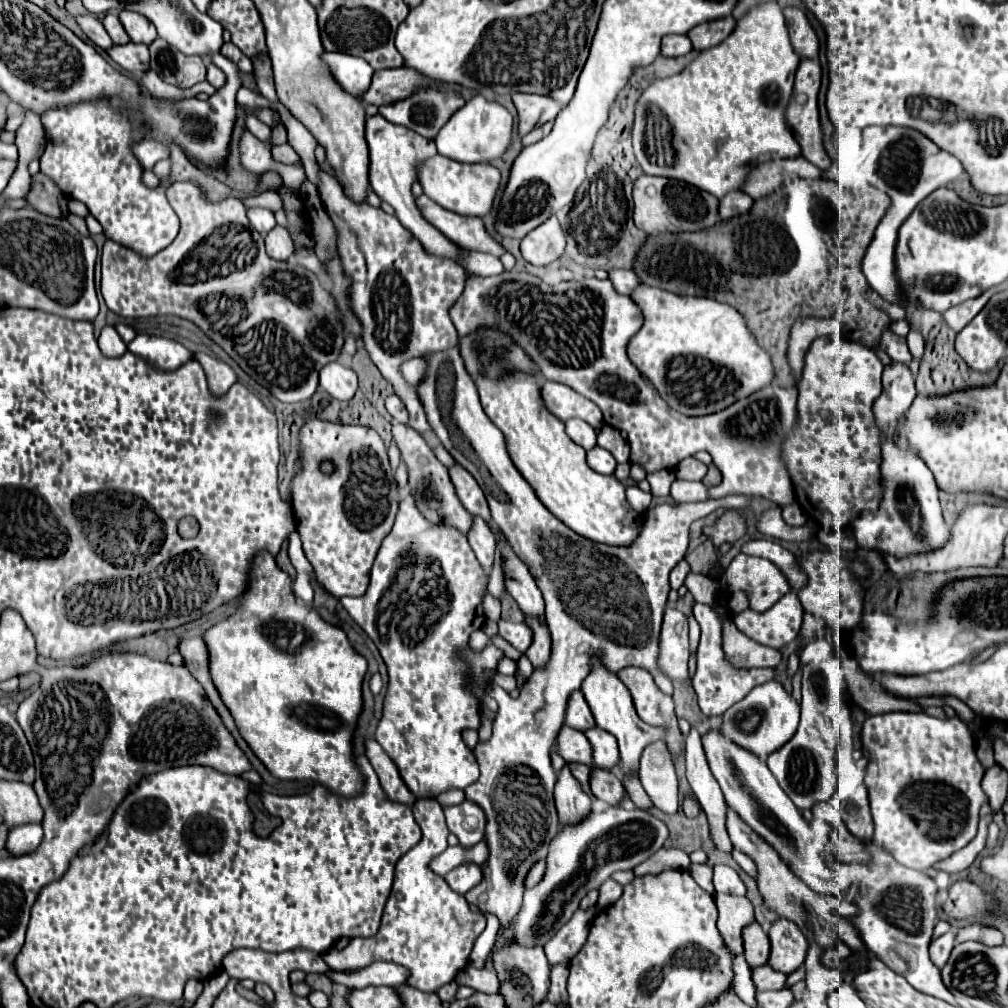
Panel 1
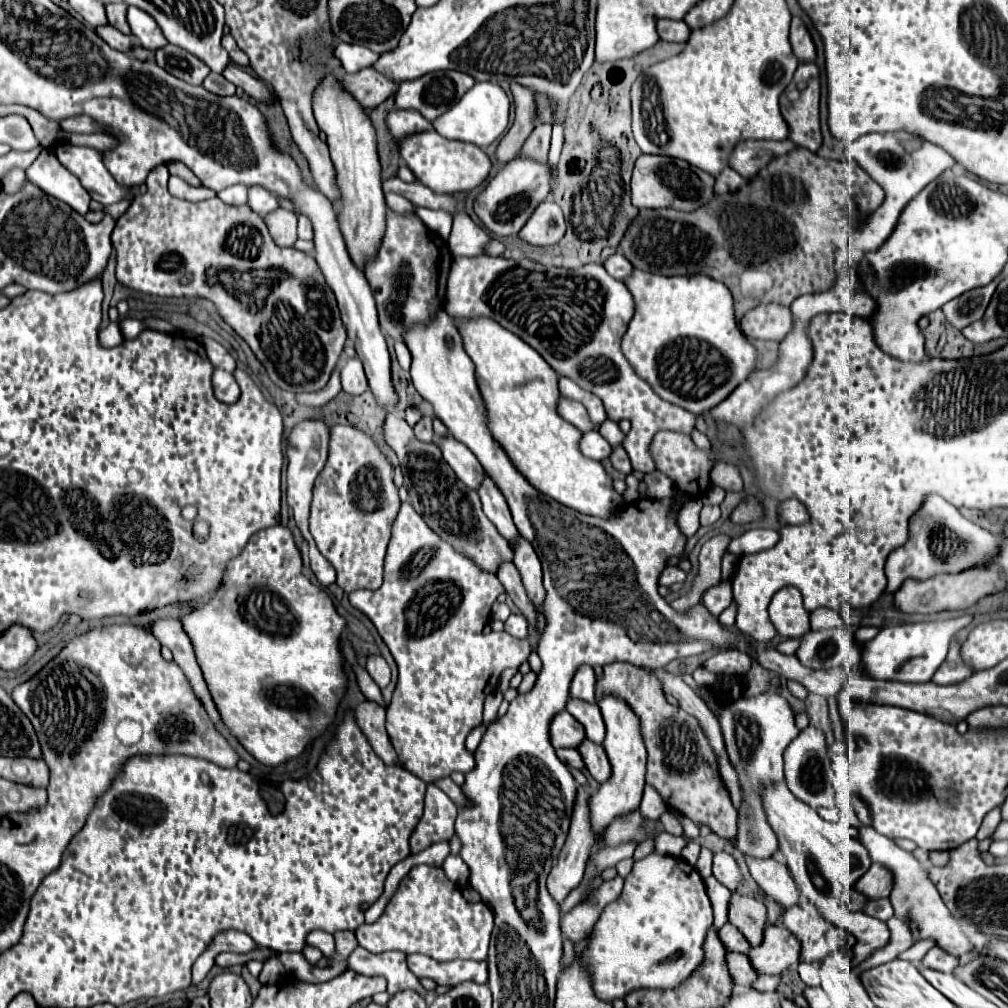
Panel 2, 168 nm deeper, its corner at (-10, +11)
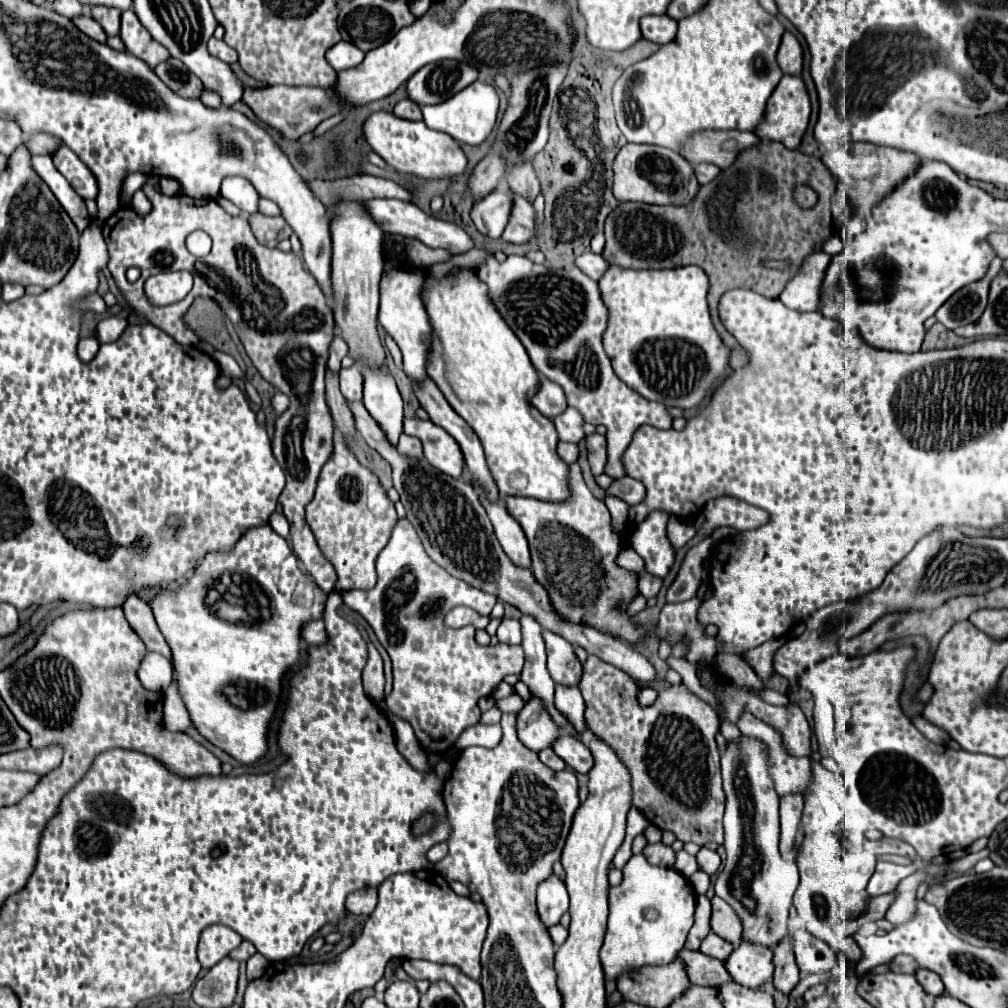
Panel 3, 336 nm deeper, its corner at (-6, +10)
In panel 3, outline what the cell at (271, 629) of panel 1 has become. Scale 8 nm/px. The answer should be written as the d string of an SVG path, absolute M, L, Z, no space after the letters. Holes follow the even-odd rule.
M268 524L254 526L246 530L240 540L228 552L208 552L202 564L194 570L194 576L180 584L176 590L160 590L150 598L150 608L158 630L172 650L174 680L178 682L180 698L190 714L192 726L210 744L218 746L234 760L242 764L252 764L266 754L266 732L274 716L274 710L282 702L280 680L288 668L298 664L302 640L300 628L308 620L322 618L326 594L314 584L314 580L298 568L298 560L292 554L288 542L278 536ZM222 572L232 576L232 582L242 582L242 602L246 616L240 624L232 624L218 618L204 604L208 582L220 578Z

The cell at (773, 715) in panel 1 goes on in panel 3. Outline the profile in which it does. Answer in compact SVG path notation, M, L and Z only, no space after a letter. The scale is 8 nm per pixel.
M742 736L740 746L728 744L722 754L722 780L726 792L724 848L728 858L716 876L714 892L738 914L744 942L772 948L786 936L788 910L800 876L796 862L786 862L778 850L778 794L768 766L766 748L754 738Z

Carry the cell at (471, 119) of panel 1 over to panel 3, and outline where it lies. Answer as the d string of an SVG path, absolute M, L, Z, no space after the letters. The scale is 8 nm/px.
M472 82L472 86L460 90L460 94L454 94L452 98L434 104L434 106L424 106L422 108L424 114L424 122L428 128L438 130L438 132L446 132L450 134L456 142L460 144L482 144L496 122L496 114L498 114L498 94L494 90L494 86L484 84L484 82Z

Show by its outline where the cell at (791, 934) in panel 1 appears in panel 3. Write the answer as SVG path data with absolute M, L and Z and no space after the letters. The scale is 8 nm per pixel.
M742 942L726 960L724 968L732 976L734 982L740 982L746 988L760 988L766 978L772 978L772 950L764 950L764 946L750 946L750 942Z

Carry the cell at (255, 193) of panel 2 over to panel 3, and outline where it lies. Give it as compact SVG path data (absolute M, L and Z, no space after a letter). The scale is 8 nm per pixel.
M226 176L222 182L222 188L220 188L220 196L230 200L232 204L236 204L244 214L256 212L258 198L260 198L258 192L254 190L254 186L242 176Z

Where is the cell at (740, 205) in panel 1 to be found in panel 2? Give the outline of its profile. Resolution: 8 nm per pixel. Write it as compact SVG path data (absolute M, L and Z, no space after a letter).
M724 169L724 173L720 173L720 177L716 177L716 193L724 195L724 193L740 191L746 183L748 181L734 169Z

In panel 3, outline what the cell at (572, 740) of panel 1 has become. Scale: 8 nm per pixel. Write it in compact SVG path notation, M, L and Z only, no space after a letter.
M532 698L516 718L516 732L518 740L534 752L540 752L542 748L552 746L556 736L560 736L560 730L556 730L552 718L548 718L548 712Z

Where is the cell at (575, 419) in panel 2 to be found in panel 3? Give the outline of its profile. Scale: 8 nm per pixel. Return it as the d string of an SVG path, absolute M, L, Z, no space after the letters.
M548 378L540 380L538 390L532 396L532 406L538 408L546 418L554 418L556 414L562 414L568 408L564 390L556 382L550 382Z

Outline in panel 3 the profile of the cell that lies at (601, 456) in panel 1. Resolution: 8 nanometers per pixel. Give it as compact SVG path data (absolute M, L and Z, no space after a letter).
M558 442L556 454L558 454L566 464L572 464L572 462L576 462L576 460L578 460L580 450L578 450L578 444L576 444L576 446L572 446L572 444L568 444L568 442Z

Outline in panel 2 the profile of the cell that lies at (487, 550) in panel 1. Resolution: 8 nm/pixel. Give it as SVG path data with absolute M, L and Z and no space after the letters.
M502 561L496 575L498 575L500 583L504 585L506 593L512 597L512 601L520 607L520 611L524 615L528 615L528 621L532 625L532 605L528 605L528 597L524 593L524 587L522 587L522 581L520 581L520 573L518 573L514 561Z

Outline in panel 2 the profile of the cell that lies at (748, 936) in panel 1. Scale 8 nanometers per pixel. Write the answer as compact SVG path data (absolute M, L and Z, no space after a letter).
M732 895L730 901L730 911L728 911L728 921L734 923L748 943L752 947L758 947L760 941L764 939L764 929L766 929L766 907L752 897L742 897L742 895Z

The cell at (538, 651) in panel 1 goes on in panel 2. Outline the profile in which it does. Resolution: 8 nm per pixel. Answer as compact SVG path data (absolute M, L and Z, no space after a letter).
M520 539L518 545L514 547L514 561L516 561L516 567L520 569L526 595L536 609L534 629L536 629L538 635L542 635L544 629L546 629L546 615L544 615L546 589L542 585L542 565L540 565L536 551L530 547L530 543L526 539Z

